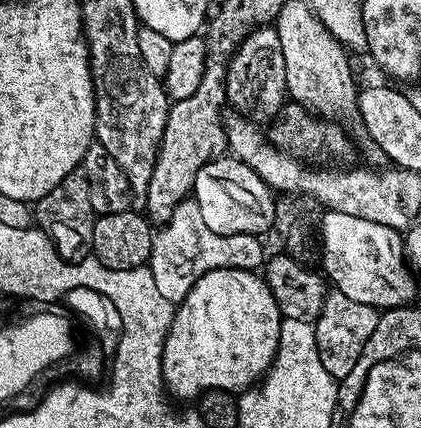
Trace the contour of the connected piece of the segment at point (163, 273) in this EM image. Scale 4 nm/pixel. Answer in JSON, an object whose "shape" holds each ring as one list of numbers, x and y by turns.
{"shape":[[188,197,176,205,166,224,154,232,151,240,149,266,161,297,178,305,193,289,193,285,213,269,245,269,258,272,264,266,265,254,260,240,253,235,222,235,213,233,201,217,194,198]]}

